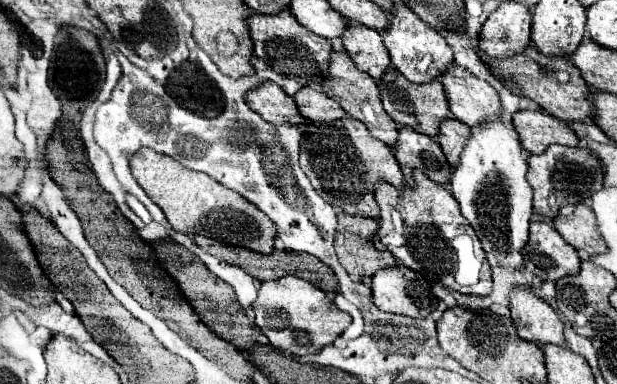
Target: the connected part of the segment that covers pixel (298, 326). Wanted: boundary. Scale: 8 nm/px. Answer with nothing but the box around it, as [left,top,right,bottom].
[252,276,352,356]

